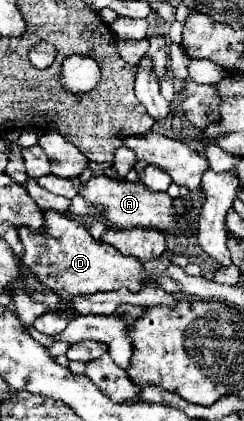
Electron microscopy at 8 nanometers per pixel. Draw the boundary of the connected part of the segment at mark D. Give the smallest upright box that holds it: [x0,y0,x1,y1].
[17,211,159,303]

